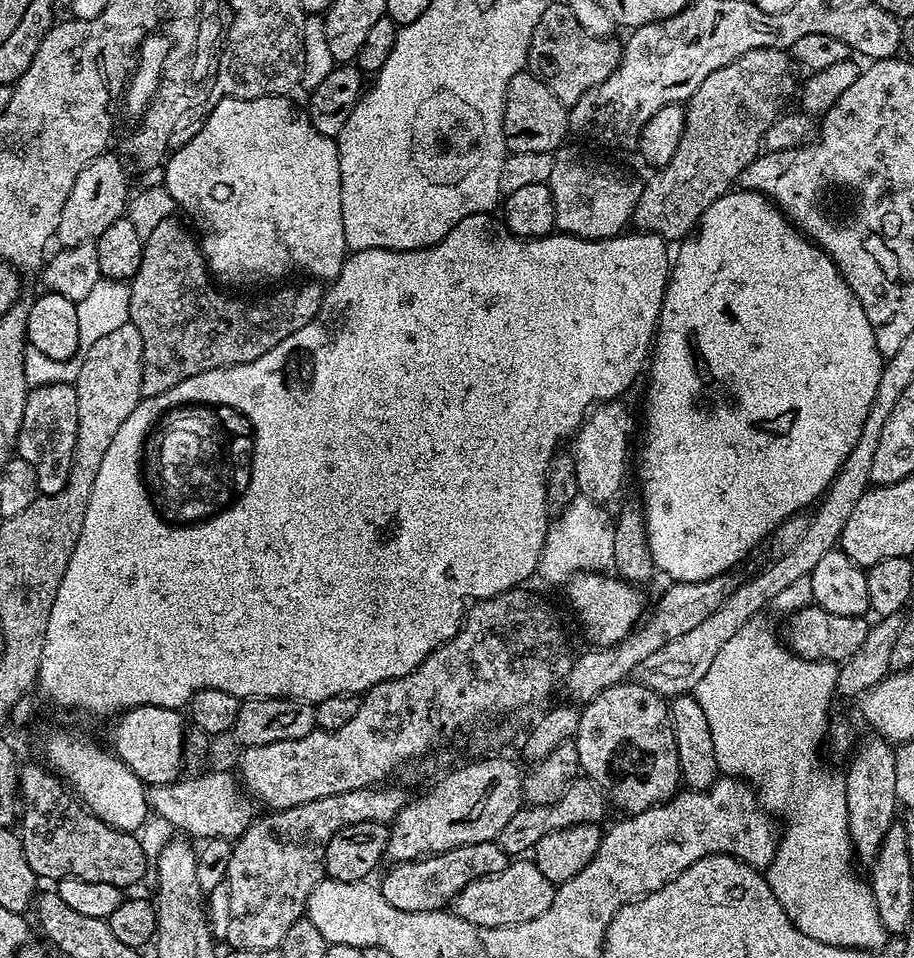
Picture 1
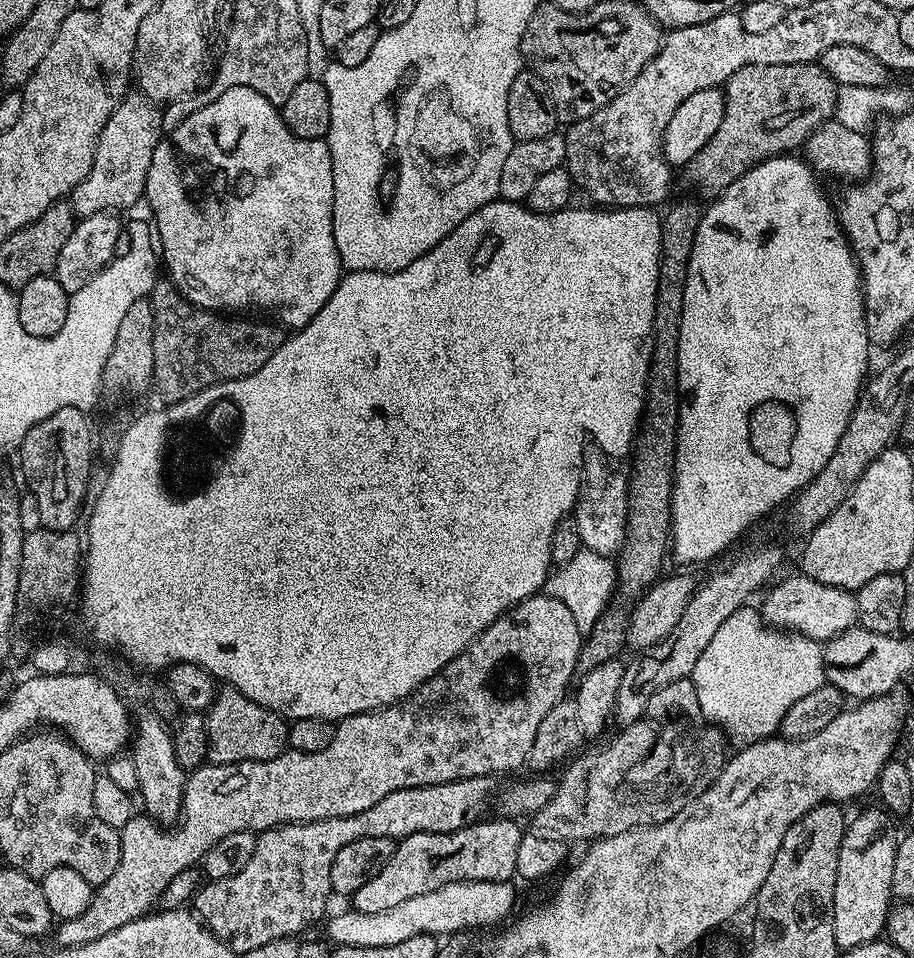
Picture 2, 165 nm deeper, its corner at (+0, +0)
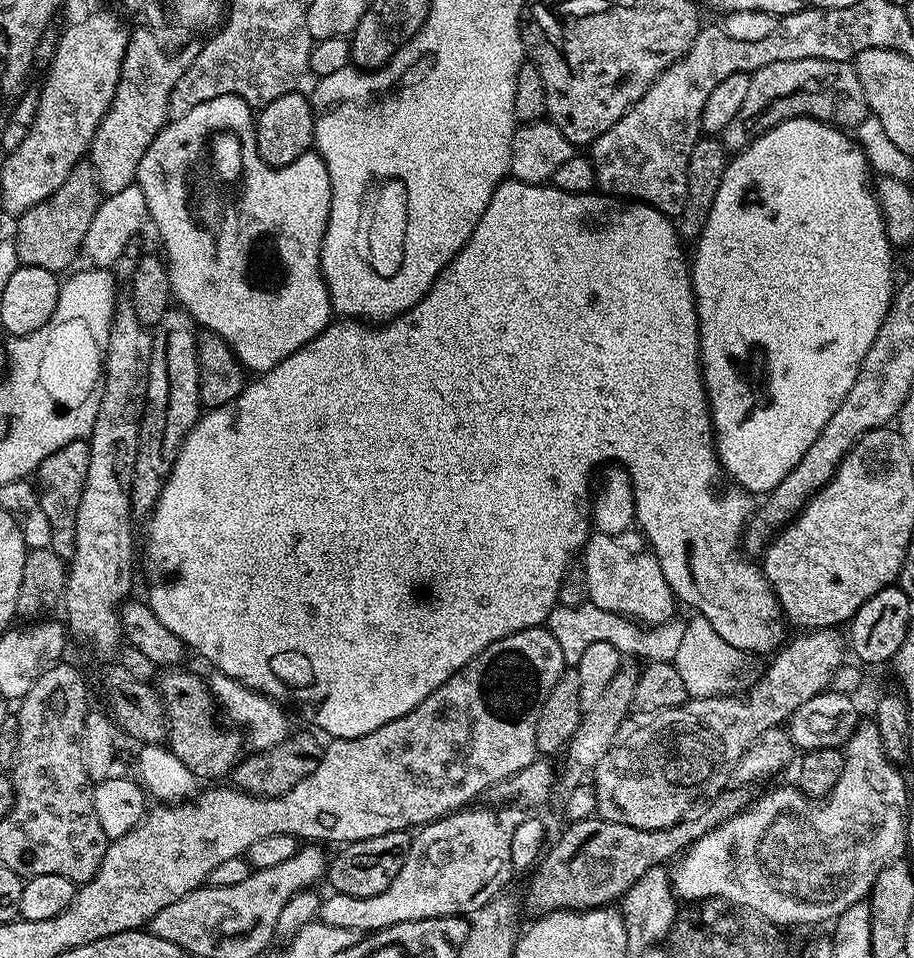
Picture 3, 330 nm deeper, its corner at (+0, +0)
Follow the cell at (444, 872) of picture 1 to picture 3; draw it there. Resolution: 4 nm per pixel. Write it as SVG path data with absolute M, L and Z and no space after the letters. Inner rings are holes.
M468 806L459 812L435 820L433 824L425 824L412 836L410 854L406 854L406 862L402 862L402 870L394 877L394 882L382 890L382 894L374 894L370 898L354 898L341 892L328 894L321 899L318 920L328 926L339 929L354 930L361 934L380 932L402 922L425 920L426 918L442 918L443 916L471 917L482 906L489 904L494 897L501 895L514 875L510 862L510 841L514 838L514 830L526 819L526 812L520 806Z

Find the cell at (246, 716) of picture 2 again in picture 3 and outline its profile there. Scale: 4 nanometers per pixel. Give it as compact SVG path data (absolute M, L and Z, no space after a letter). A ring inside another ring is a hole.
M164 670L159 673L158 695L168 723L166 747L178 758L178 762L182 762L182 766L186 766L186 770L190 770L190 774L196 776L197 781L223 781L220 779L223 776L225 779L240 763L246 748L245 741L239 731L229 730L227 727L219 728L212 721L212 708L214 712L212 689L194 673L184 671Z

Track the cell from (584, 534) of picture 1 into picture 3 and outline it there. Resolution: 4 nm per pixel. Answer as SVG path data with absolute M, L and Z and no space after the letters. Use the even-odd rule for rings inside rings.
M590 602L576 605L573 608L557 606L552 609L552 613L548 615L546 621L546 627L558 640L558 646L562 646L562 658L565 665L568 666L575 666L582 658L583 652L593 642L610 642L610 646L614 646L622 654L644 651L648 655L649 661L675 661L678 645L682 643L684 625L683 619L673 618L664 624L657 624L645 630L643 627L629 622L625 617L615 616L614 613L602 610Z

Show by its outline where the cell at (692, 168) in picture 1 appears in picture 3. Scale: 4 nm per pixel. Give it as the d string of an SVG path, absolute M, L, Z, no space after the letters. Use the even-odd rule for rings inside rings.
M822 58L770 62L770 66L751 73L750 90L742 102L742 110L724 128L722 143L729 153L735 154L747 144L753 144L762 133L799 116L809 116L841 130L855 130L869 115L866 90L858 82L855 63Z

